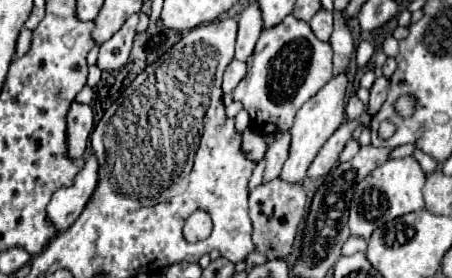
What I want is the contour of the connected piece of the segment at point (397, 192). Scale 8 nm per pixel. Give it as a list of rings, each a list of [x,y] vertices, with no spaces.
[[[413,156],[405,158],[389,158],[385,164],[377,166],[363,182],[357,184],[351,206],[349,206],[349,228],[353,236],[369,238],[375,228],[385,226],[389,220],[399,218],[409,212],[417,212],[423,208],[423,184],[425,172]]]

